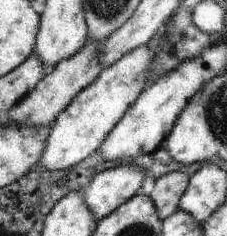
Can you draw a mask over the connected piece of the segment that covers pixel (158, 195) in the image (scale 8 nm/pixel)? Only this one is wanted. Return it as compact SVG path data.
M183 169L169 172L156 179L150 197L159 219L164 220L179 210L179 200L190 180L187 174L188 171Z

